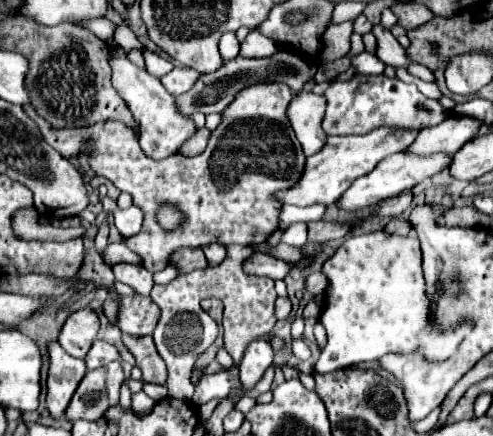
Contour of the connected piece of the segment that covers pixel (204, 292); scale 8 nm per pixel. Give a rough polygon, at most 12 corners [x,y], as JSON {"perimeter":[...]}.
{"perimeter":[[252,248],[152,288],[158,354],[176,378],[216,340],[202,298],[224,302],[224,344],[238,366],[272,332],[274,280],[248,276]]}

